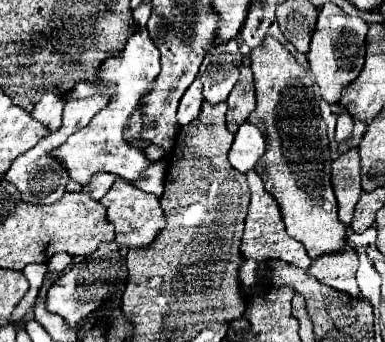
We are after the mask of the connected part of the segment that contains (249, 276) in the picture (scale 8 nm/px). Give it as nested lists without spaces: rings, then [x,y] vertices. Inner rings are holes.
[[[254,170],[248,172],[246,176],[248,176],[248,186],[252,190],[252,200],[250,200],[250,208],[246,214],[246,228],[244,228],[244,236],[242,236],[242,254],[244,254],[246,262],[240,268],[240,280],[242,280],[244,298],[250,298],[252,292],[266,290],[266,286],[262,286],[262,282],[256,278],[256,268],[260,262],[266,262],[270,258],[278,258],[278,260],[290,262],[290,264],[306,270],[312,260],[308,258],[304,246],[286,232],[282,216],[280,216],[280,208],[278,208],[276,200],[266,192],[260,176]]]

